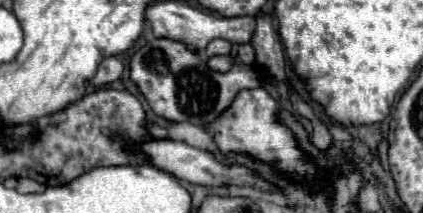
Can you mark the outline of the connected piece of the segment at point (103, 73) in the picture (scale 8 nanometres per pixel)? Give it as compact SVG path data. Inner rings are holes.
M106 57L100 65L98 65L98 71L96 75L90 79L90 85L94 87L102 87L102 85L108 85L112 81L116 81L120 75L122 75L124 67L120 63L118 57Z

